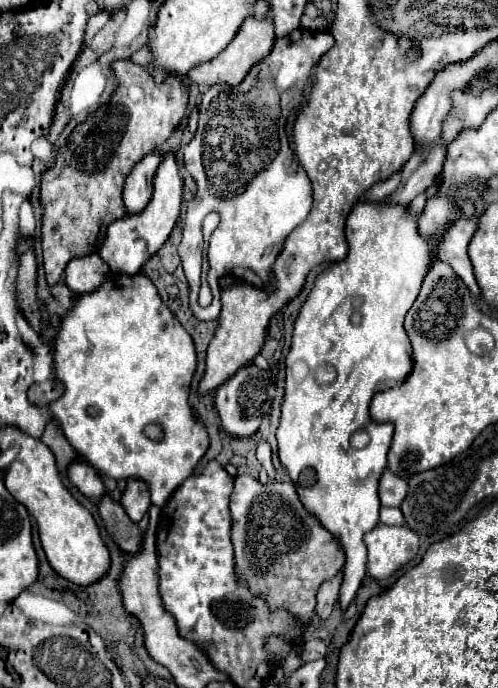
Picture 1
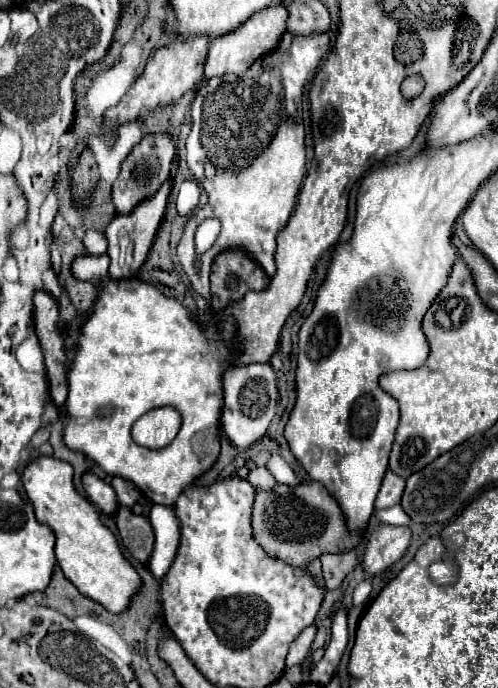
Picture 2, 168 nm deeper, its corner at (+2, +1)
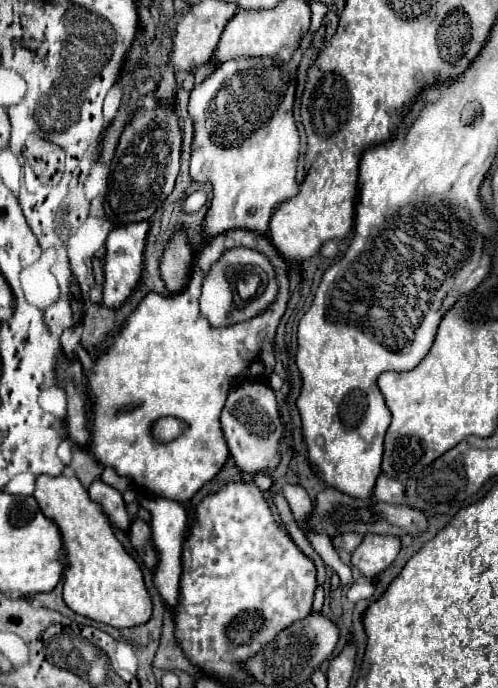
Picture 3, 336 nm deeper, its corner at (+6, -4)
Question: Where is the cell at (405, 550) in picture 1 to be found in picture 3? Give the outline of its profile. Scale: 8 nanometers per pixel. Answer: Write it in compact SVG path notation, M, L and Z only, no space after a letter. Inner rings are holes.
M369 533L363 537L363 543L351 555L351 563L365 577L375 579L379 573L383 573L395 561L399 551L401 551L399 537Z

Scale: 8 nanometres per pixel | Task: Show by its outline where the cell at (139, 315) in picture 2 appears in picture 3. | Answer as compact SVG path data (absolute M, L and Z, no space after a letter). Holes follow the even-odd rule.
M231 229L219 237L215 237L209 245L203 247L199 253L193 275L187 287L179 295L157 295L147 293L139 307L131 313L127 323L113 335L111 343L105 347L103 353L99 353L95 365L87 371L87 381L93 391L93 433L91 433L91 453L95 459L105 465L113 467L121 477L127 477L133 481L137 493L141 497L163 497L177 503L187 503L207 481L211 481L223 467L225 459L229 457L227 443L221 433L221 411L227 399L227 391L235 379L269 379L273 373L275 357L273 357L273 339L275 329L279 325L279 319L285 313L285 305L289 299L289 279L287 279L287 265L285 261L275 253L275 247L269 243L267 237L255 235L251 231L239 231ZM233 247L249 247L257 249L263 255L269 257L271 267L275 269L275 279L279 285L277 297L263 313L255 315L253 319L233 323L229 327L211 327L201 311L199 311L199 297L201 297L201 285L205 281L205 275L213 267L213 263L219 261L219 257ZM175 415L181 417L187 423L185 433L171 441L171 443L157 443L149 435L149 427L155 419Z

